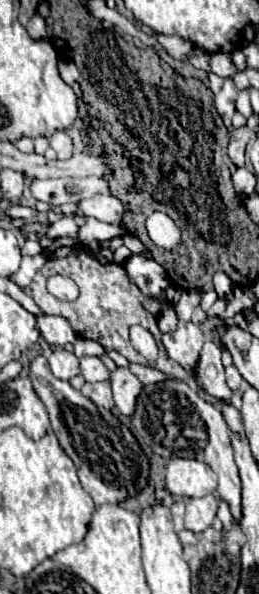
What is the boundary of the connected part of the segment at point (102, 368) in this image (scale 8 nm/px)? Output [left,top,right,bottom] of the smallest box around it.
[81,358,109,382]

